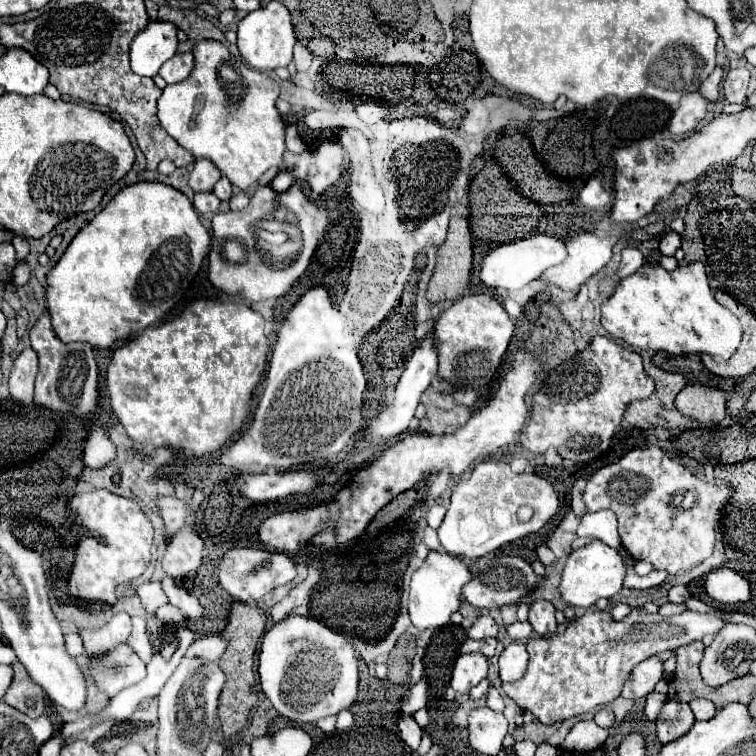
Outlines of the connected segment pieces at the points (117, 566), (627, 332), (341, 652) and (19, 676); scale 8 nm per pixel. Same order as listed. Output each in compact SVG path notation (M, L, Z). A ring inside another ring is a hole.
M104 489L78 493L70 497L68 507L80 525L76 559L68 579L70 595L84 601L102 601L114 605L116 587L140 577L150 561L152 523L134 501L112 495ZM92 527L96 527L96 533L90 533Z
M702 263L680 265L674 271L666 271L660 265L642 265L636 273L622 279L616 287L616 293L602 303L602 325L612 337L618 337L632 347L666 351L670 355L706 353L712 357L730 359L730 355L734 355L742 339L742 327L738 323L738 317L714 299Z
M286 617L276 623L262 637L260 647L260 683L264 695L270 699L274 709L294 723L314 723L326 715L350 709L358 689L358 659L352 645L352 637L324 627L320 621L310 617Z
M14 663L14 679L10 683L10 689L4 695L4 701L22 711L28 717L38 717L46 711L46 701L44 701L44 691L42 687L38 687L30 675L26 673L26 669L22 667L22 663Z

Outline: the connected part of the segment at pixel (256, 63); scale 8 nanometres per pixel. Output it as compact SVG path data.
M270 1L266 7L260 11L248 13L240 23L238 23L238 49L244 61L258 71L272 71L276 67L288 67L292 61L292 49L296 45L296 35L292 29L292 19L288 9L278 3Z

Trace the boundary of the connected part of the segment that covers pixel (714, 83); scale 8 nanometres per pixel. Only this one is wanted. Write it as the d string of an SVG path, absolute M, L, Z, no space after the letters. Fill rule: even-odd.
M716 67L714 73L700 87L700 95L704 99L708 99L710 103L716 103L720 99L720 83L722 83L722 77L724 77L724 69L722 67Z

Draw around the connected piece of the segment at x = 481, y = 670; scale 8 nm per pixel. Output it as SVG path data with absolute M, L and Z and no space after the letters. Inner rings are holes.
M482 653L460 655L456 659L450 685L458 693L468 693L482 679L486 679L486 673L488 673L488 659Z

